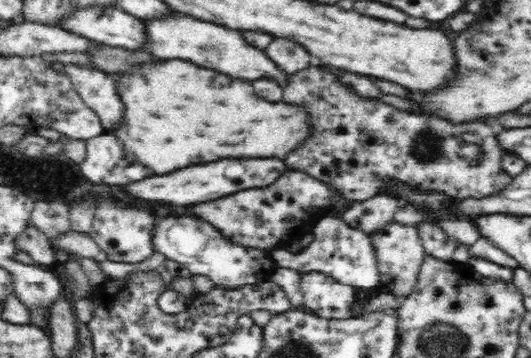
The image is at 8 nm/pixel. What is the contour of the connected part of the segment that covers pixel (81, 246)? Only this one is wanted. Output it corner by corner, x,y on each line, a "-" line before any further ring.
70,231
54,241
50,241
50,246
55,249
63,250
69,254
74,254
82,258
90,258
95,261
110,261
110,256
96,245
94,239
86,233

